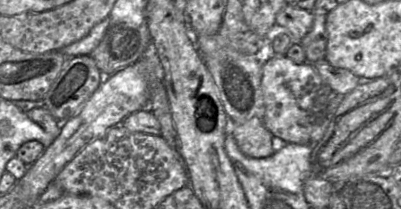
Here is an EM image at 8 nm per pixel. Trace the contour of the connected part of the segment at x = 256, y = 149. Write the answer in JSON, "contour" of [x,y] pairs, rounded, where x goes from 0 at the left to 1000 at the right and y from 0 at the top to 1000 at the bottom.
{"contour":[[[641,560],[599,593],[574,584],[571,632],[618,751],[661,756],[691,718],[693,679]]]}

